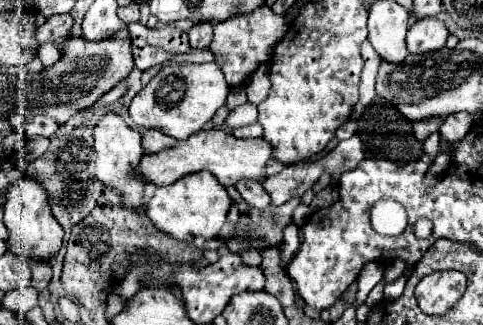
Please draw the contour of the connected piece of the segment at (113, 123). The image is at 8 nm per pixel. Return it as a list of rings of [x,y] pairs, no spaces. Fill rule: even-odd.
[[[109,112],[95,124],[93,138],[95,138],[93,148],[97,152],[97,174],[95,176],[105,186],[113,186],[113,188],[123,192],[125,208],[133,208],[133,210],[145,212],[145,206],[141,202],[145,180],[141,180],[141,176],[133,176],[133,172],[131,172],[131,170],[135,170],[135,164],[139,164],[141,156],[145,156],[145,152],[141,148],[141,134],[137,130],[133,130],[131,126],[127,126],[121,116]]]

